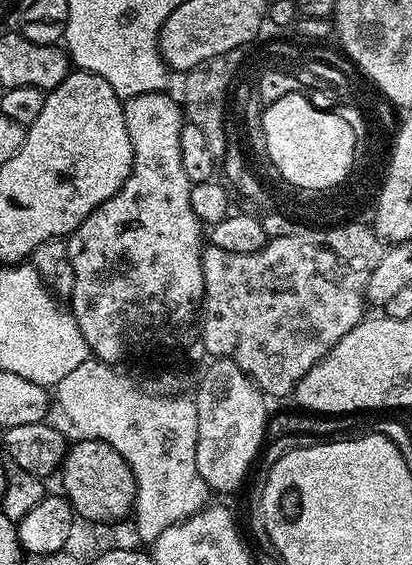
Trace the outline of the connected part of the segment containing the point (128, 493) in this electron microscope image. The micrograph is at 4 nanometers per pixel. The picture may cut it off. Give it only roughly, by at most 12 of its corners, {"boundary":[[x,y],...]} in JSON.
{"boundary":[[102,439],[64,453],[63,495],[79,519],[133,515],[136,479]]}

